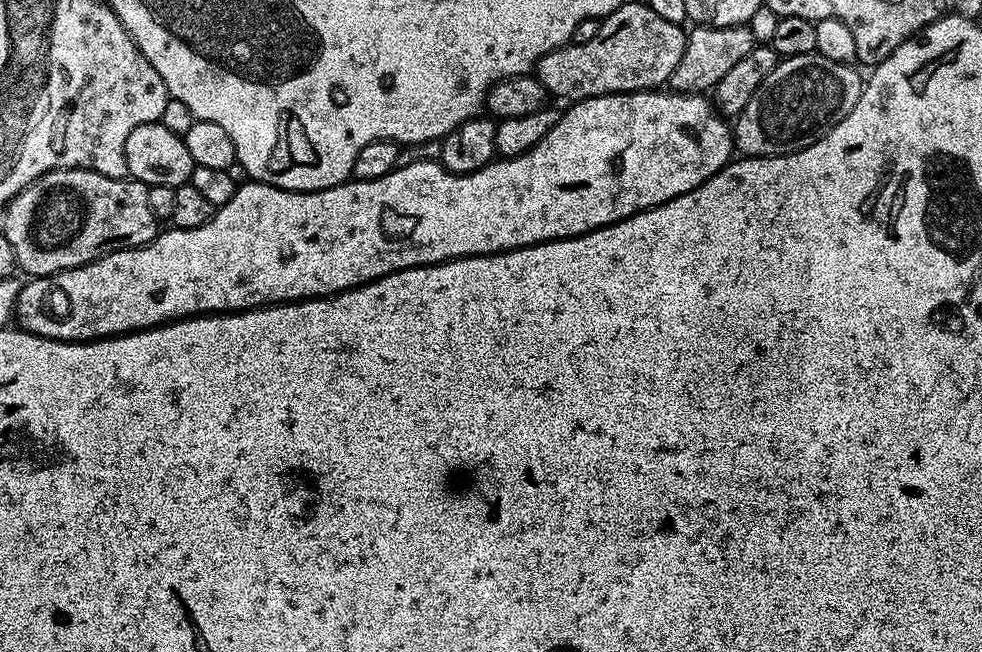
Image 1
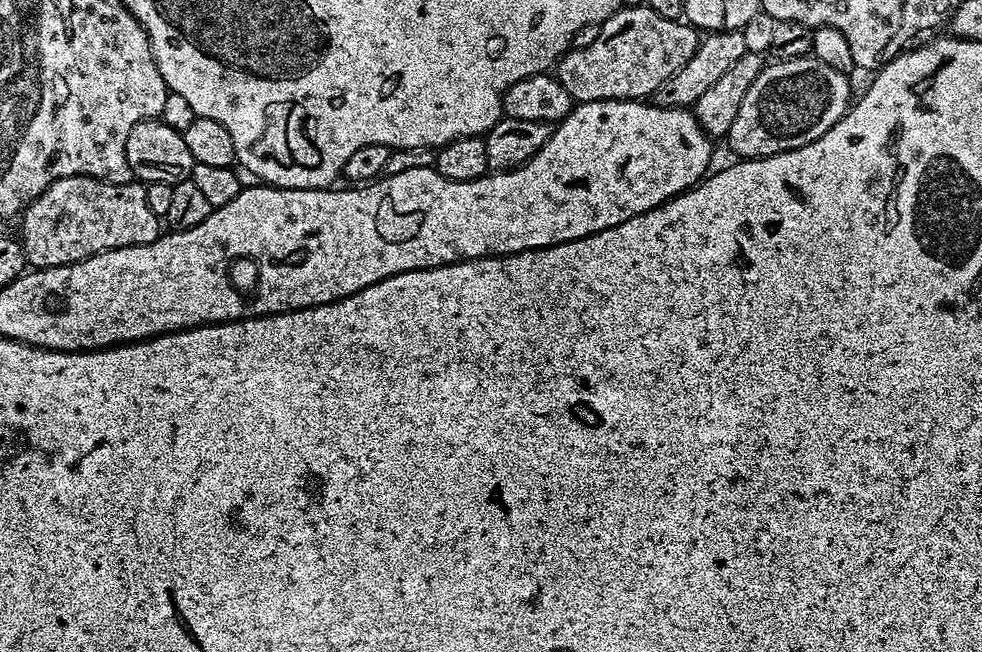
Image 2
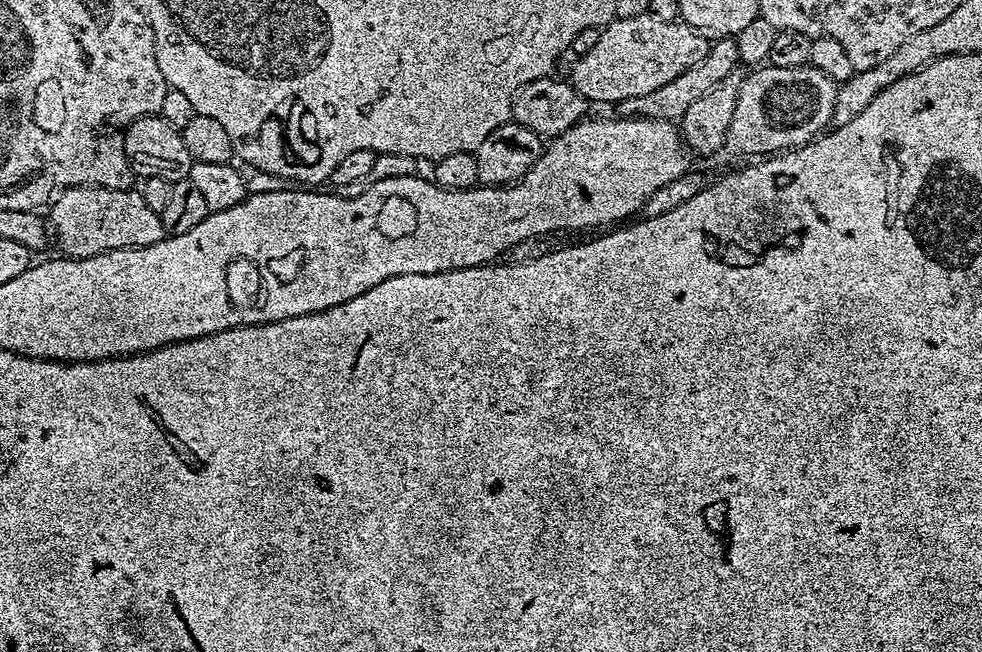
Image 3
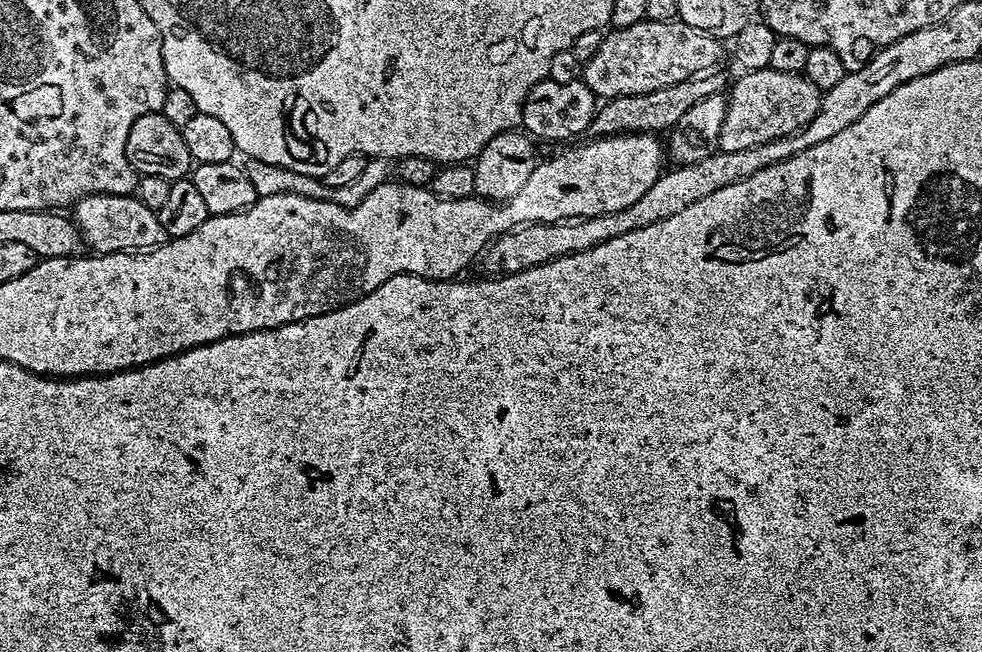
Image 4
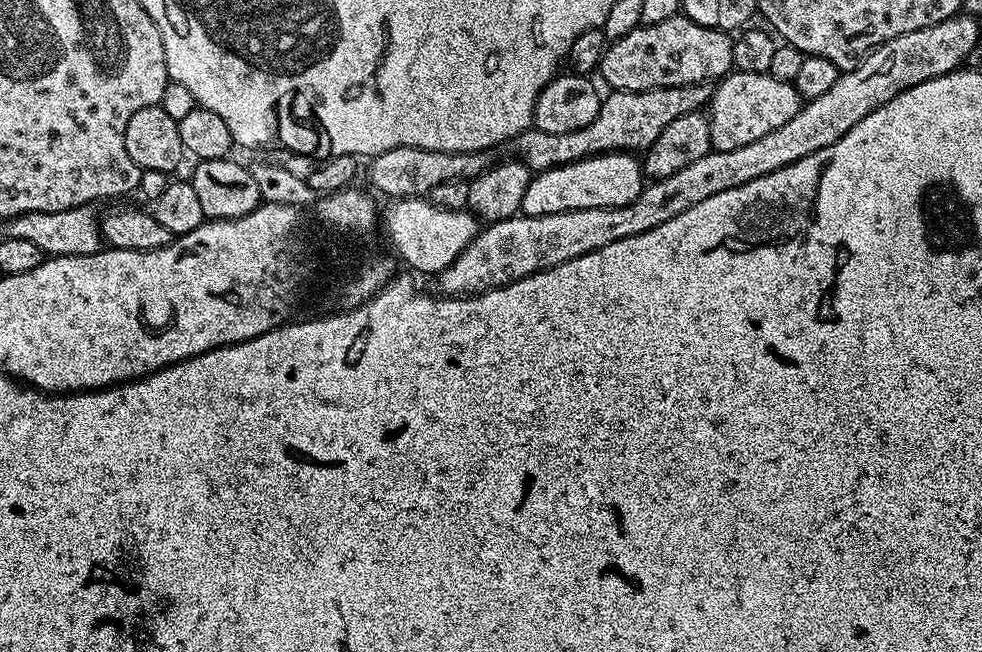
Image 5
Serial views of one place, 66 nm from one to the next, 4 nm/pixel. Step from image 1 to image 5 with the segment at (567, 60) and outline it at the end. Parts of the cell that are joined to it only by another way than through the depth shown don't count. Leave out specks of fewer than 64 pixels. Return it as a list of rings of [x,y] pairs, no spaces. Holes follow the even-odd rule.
[[[683,14],[671,16],[657,24],[646,24],[630,30],[630,34],[611,41],[604,52],[598,76],[609,84],[607,86],[609,89],[617,92],[641,92],[655,88],[673,88],[683,84],[719,82],[734,68],[732,42],[733,37],[727,31],[699,25]]]

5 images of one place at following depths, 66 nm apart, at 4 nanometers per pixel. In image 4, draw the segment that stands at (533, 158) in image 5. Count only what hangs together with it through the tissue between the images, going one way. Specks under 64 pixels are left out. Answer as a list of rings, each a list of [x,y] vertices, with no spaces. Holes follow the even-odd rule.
[[[721,70],[701,72],[688,80],[674,82],[670,86],[662,86],[662,90],[650,90],[650,94],[630,94],[629,96],[614,96],[605,99],[596,109],[590,132],[593,137],[621,136],[625,132],[647,132],[649,134],[664,134],[669,128],[690,110],[690,106],[702,102],[702,98],[710,98],[710,94],[724,92],[729,87],[730,76]]]

